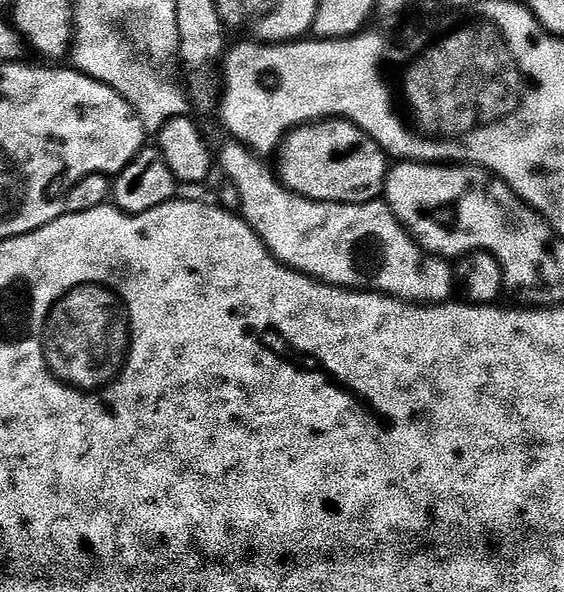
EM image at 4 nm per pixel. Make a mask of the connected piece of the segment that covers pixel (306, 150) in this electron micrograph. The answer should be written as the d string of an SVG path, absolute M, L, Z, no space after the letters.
M318 120L315 124L304 124L296 128L280 143L275 160L275 175L288 191L302 198L321 200L331 204L369 204L371 200L381 199L384 196L390 171L388 153L380 147L378 142L374 142L374 138L370 138L370 134L366 134L349 120Z

